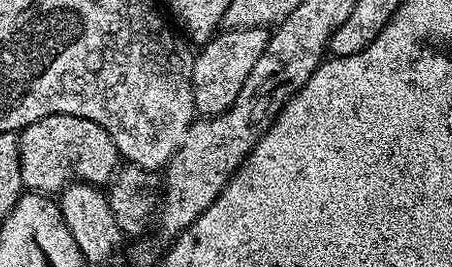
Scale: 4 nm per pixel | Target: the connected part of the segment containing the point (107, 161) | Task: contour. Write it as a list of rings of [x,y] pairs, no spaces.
[[[49,115],[31,127],[23,127],[18,135],[20,177],[30,193],[53,196],[69,183],[109,184],[120,166],[120,156],[112,137],[96,121],[71,115]]]

